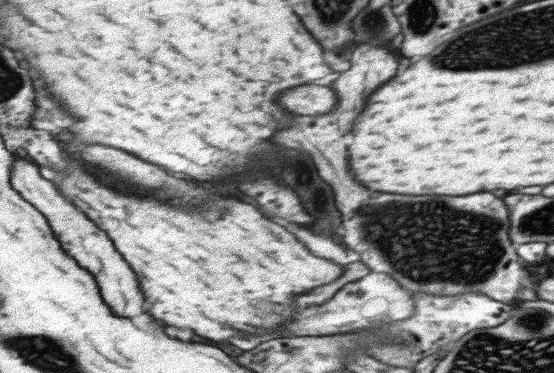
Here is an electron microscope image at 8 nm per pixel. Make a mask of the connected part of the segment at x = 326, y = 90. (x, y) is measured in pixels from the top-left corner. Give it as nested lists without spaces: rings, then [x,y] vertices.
[[[302,85],[302,87],[286,91],[280,97],[280,105],[300,115],[324,115],[338,105],[338,95],[330,87]]]

